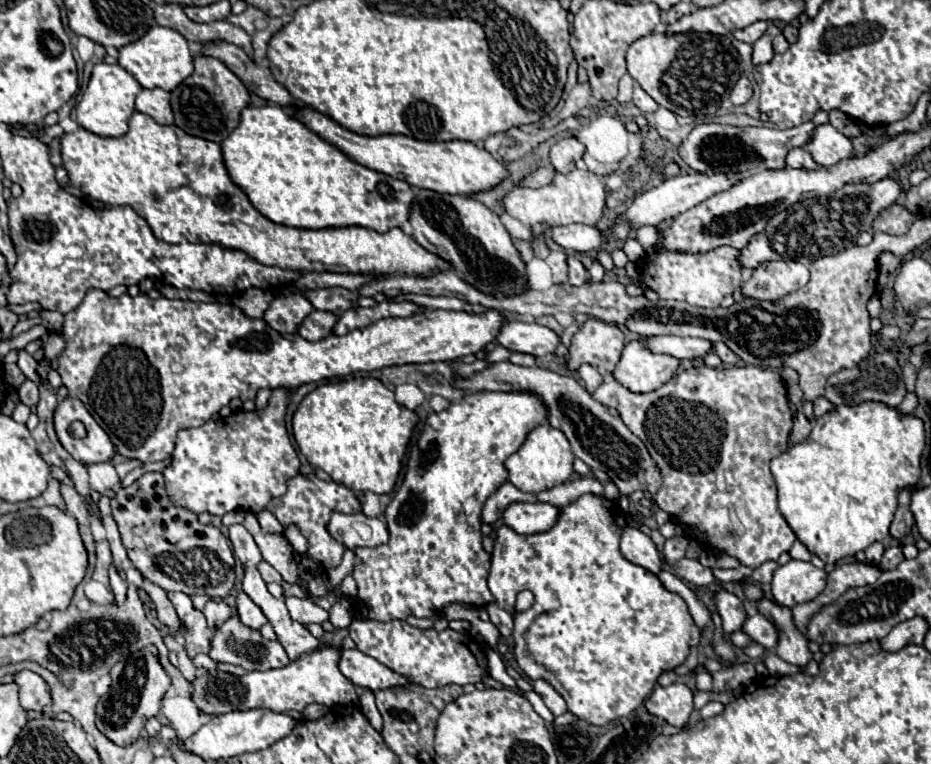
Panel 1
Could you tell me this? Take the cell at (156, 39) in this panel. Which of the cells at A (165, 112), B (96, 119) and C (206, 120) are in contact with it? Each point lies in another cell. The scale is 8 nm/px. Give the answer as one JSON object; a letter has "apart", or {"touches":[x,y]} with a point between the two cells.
{"A":{"touches":[158,87]},"B":{"touches":[132,75]},"C":{"touches":[186,77]}}

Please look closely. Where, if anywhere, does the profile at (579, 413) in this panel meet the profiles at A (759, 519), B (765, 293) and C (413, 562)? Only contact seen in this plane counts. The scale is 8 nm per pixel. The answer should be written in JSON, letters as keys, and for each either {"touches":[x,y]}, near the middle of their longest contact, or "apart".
{"A":{"touches":[647,450]},"B":"apart","C":{"touches":[516,391]}}

